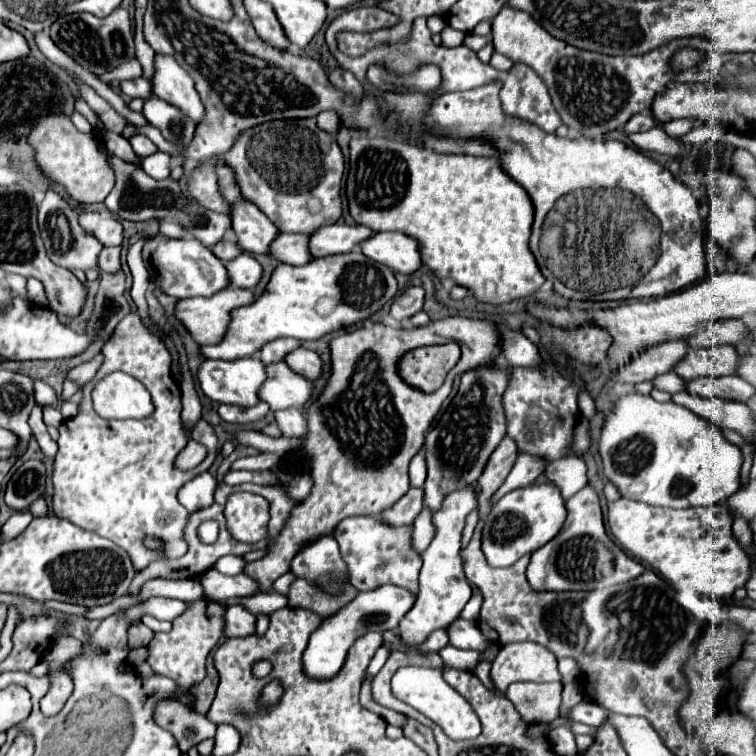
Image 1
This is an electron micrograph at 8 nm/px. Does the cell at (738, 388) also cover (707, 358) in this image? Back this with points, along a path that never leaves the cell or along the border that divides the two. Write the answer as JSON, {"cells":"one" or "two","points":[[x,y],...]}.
{"cells":"two","points":[[686,381],[694,380],[700,377],[720,378],[723,376],[732,376],[733,374],[738,373]]}

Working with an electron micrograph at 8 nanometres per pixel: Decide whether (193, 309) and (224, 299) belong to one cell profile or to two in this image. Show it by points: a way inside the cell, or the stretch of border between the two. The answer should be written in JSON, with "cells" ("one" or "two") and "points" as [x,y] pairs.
{"cells":"one","points":[[208,306]]}

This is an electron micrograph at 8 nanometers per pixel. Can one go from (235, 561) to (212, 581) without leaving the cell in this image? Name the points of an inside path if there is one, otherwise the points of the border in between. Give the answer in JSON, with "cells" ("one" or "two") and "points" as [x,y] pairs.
{"cells":"two","points":[[214,567],[218,571],[220,571],[220,573],[229,576],[236,576],[237,574],[243,573]]}

